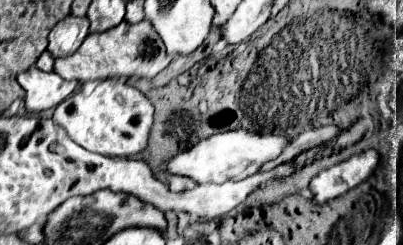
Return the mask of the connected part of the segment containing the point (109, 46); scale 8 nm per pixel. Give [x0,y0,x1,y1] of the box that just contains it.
[54,20,172,82]

